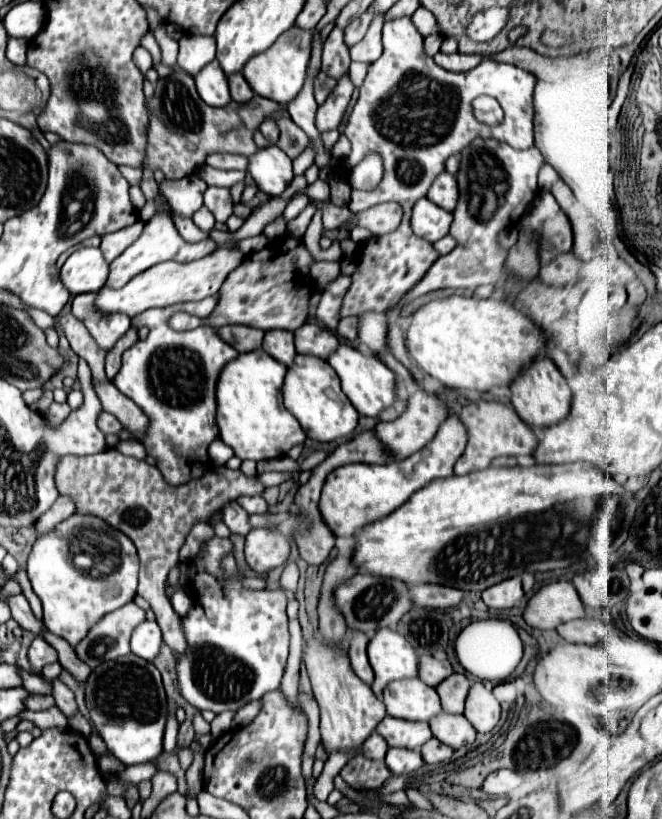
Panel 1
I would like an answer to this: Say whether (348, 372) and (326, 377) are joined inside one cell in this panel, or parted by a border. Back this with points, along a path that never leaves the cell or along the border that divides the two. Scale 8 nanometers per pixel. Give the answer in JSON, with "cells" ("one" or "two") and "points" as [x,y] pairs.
{"cells":"two","points":[[327,360],[339,376],[343,393],[347,395],[360,416]]}

